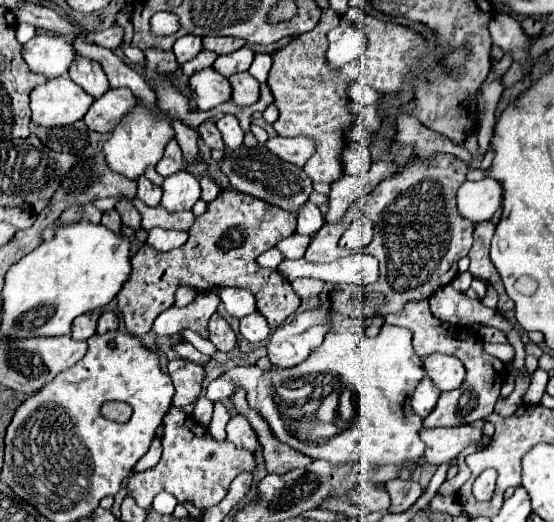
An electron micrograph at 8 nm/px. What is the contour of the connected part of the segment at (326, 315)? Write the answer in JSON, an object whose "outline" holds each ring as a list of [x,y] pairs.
{"outline":[[[327,284],[327,288],[323,288],[323,292],[319,294],[319,304],[313,310],[305,310],[305,312],[297,312],[293,316],[293,320],[283,322],[269,338],[267,344],[267,356],[271,360],[273,366],[277,368],[293,368],[295,364],[301,364],[303,360],[307,360],[307,356],[311,352],[315,352],[315,348],[319,348],[319,344],[323,342],[325,334],[331,332],[331,314],[333,314],[333,296],[337,292],[335,284]]]}

